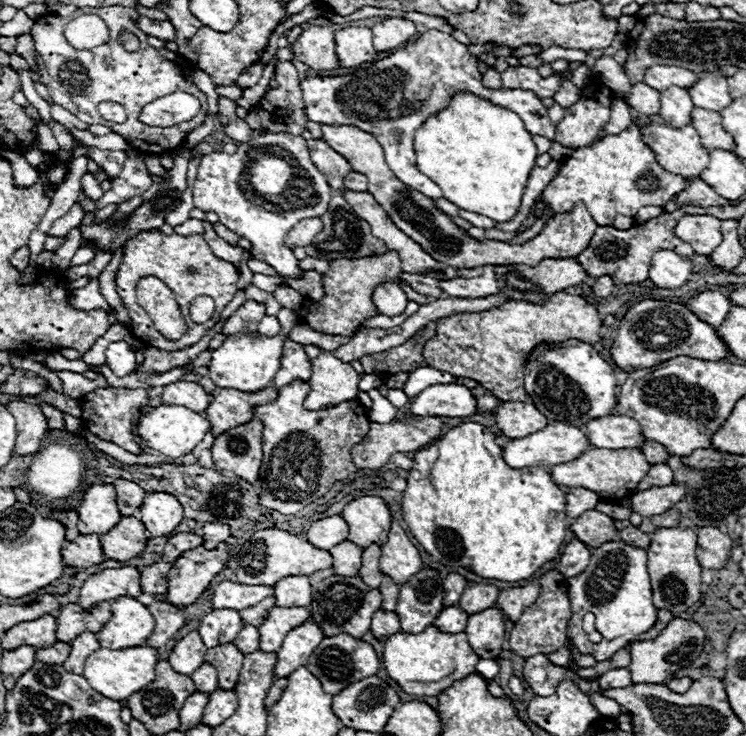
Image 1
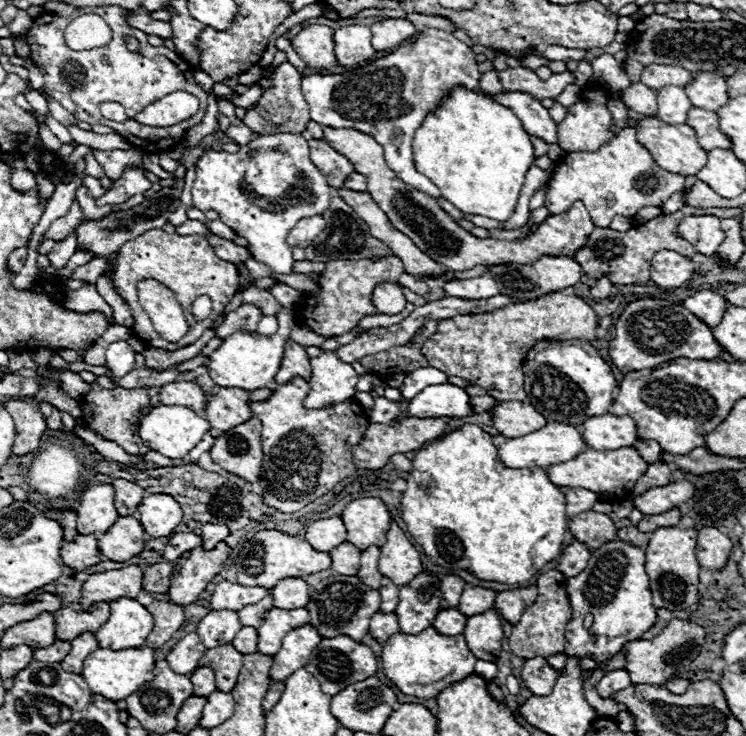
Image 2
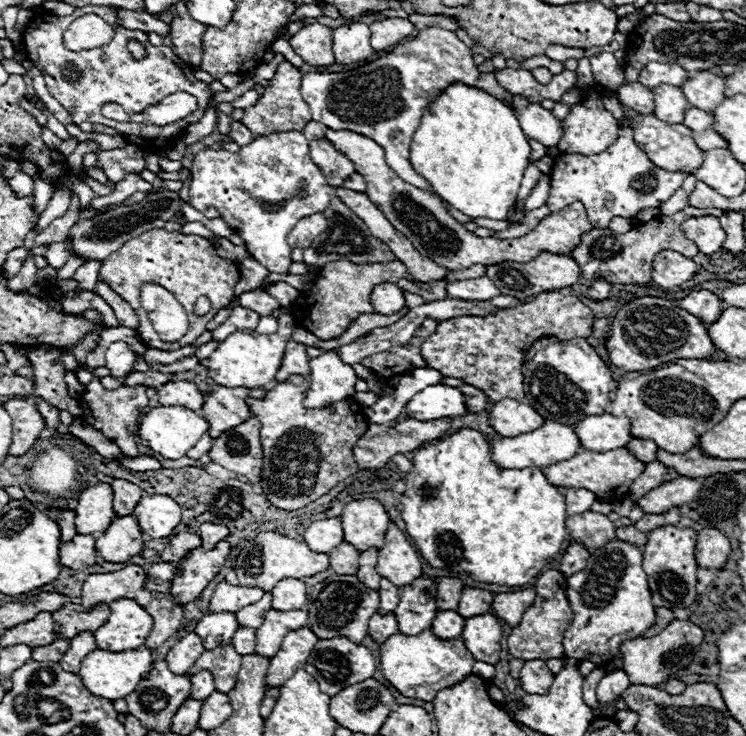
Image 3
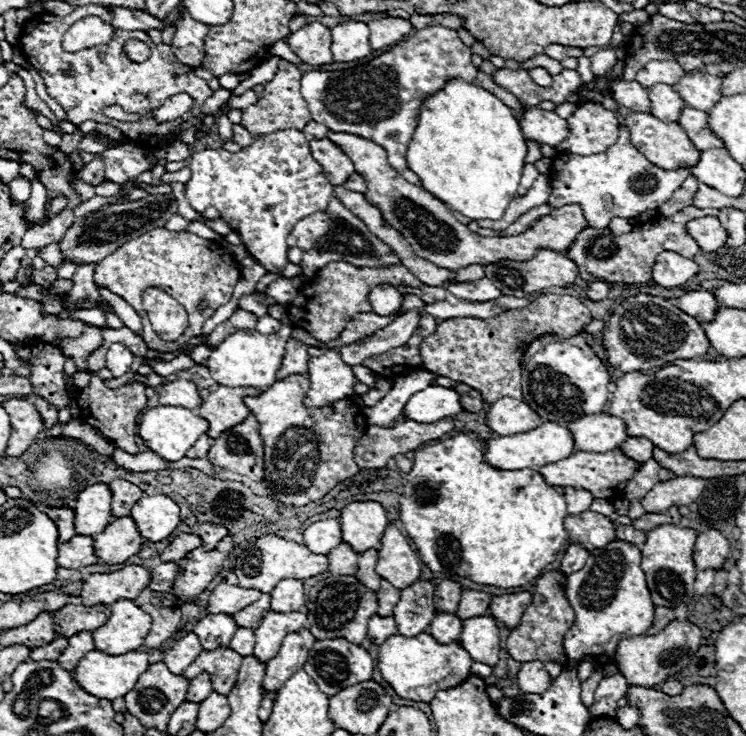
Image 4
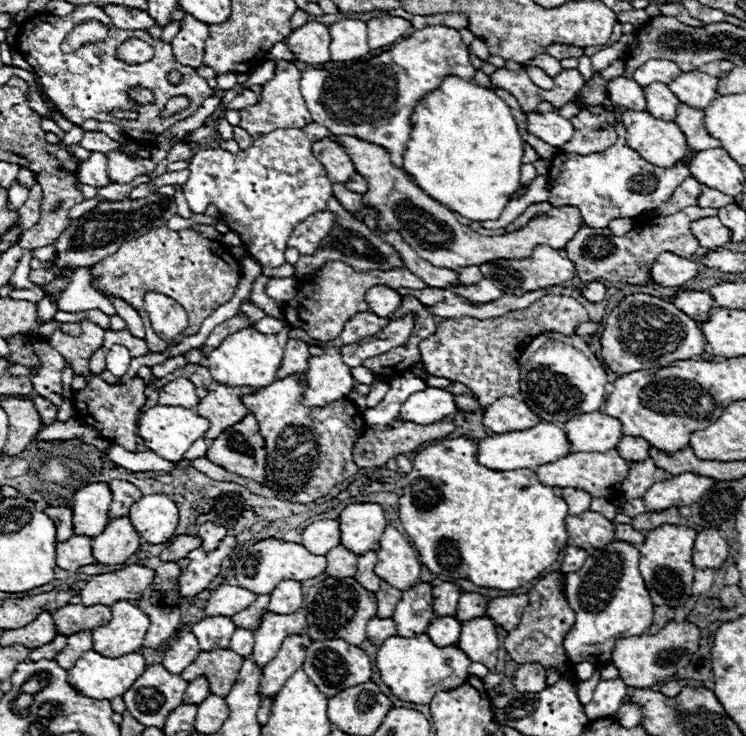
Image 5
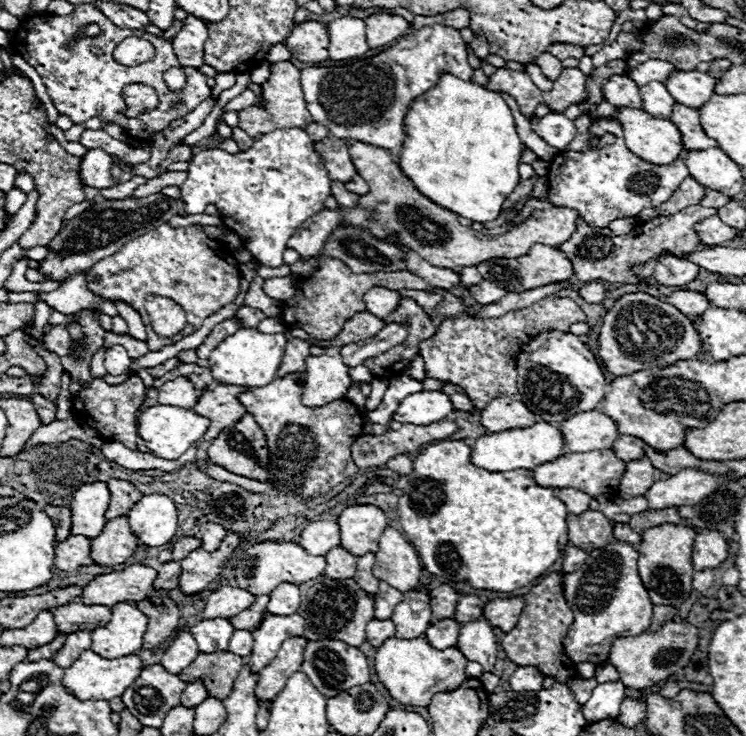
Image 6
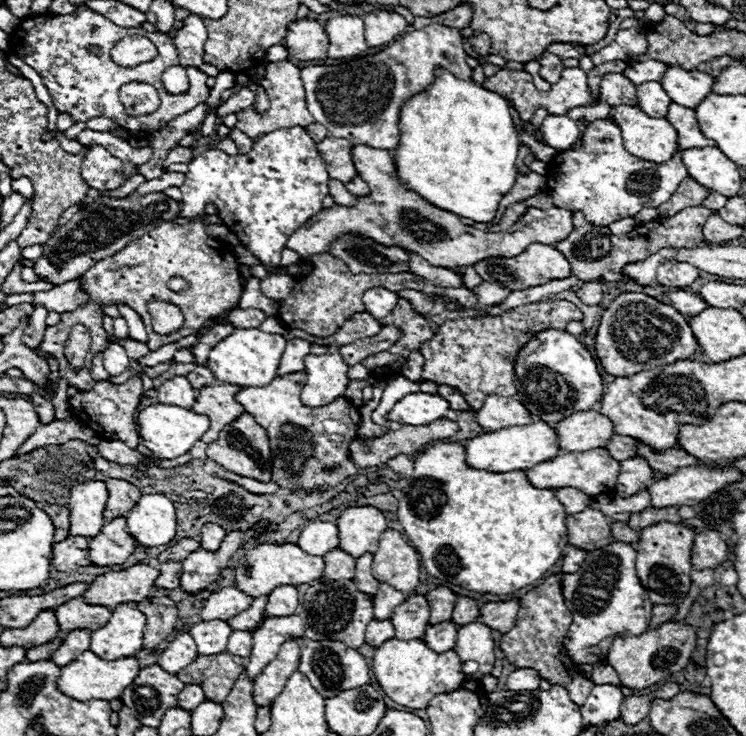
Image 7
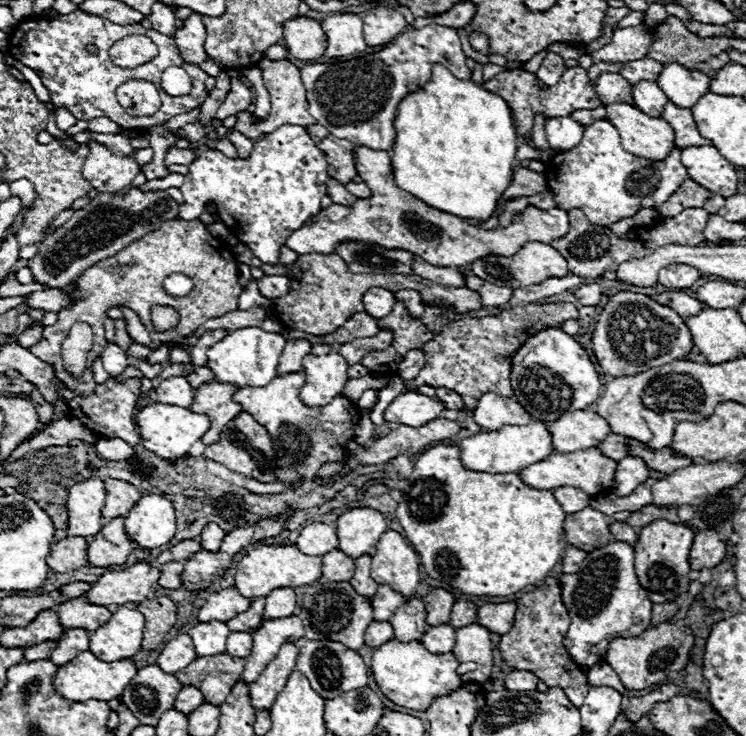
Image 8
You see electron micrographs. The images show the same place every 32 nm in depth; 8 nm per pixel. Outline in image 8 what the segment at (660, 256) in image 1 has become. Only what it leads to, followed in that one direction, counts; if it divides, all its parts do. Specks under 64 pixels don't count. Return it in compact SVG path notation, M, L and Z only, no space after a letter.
M672 264L658 274L658 282L668 288L690 288L698 278L700 272L688 264Z

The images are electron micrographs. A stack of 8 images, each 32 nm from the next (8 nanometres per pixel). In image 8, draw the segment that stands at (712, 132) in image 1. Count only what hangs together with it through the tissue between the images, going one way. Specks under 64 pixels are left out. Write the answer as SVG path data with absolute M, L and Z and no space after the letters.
M668 102L664 106L664 112L662 112L662 118L672 126L674 130L674 144L684 148L684 146L708 146L708 138L702 138L698 128L696 128L696 122L692 118L692 112L688 108L678 108L674 106L672 102Z

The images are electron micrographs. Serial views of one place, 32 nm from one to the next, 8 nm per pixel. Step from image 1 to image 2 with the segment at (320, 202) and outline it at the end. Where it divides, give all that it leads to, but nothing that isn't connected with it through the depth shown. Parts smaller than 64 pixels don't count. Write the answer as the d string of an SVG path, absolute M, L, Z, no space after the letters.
M290 132L256 136L246 146L240 146L236 154L224 150L202 152L194 166L196 166L196 180L192 186L192 206L202 212L216 210L220 214L220 220L248 242L248 250L254 260L266 264L272 272L292 274L294 258L292 248L286 248L288 232L296 226L298 220L322 214L328 208L330 198L334 196L334 188L328 186L324 174L310 160L306 138L302 134Z

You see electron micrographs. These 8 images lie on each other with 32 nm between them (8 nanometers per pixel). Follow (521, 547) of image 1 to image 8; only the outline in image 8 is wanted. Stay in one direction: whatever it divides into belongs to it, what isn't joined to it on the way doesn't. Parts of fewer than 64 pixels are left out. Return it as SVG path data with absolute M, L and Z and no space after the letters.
M432 446L422 452L408 478L402 502L396 508L396 520L406 532L412 548L420 556L424 572L470 596L510 596L526 586L538 584L560 562L566 548L564 516L550 490L528 488L514 472L488 474L466 470L460 462L458 446Z

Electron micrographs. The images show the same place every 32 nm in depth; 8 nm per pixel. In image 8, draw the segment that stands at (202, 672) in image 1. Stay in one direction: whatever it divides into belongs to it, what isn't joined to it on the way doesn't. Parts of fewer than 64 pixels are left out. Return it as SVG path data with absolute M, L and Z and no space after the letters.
M194 686L190 688L182 688L176 702L174 702L174 710L182 712L182 714L190 714L192 710L196 710L200 704L204 702L204 696L200 694L200 690L196 690Z

